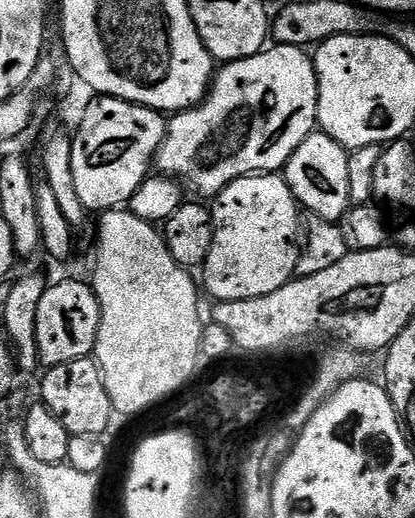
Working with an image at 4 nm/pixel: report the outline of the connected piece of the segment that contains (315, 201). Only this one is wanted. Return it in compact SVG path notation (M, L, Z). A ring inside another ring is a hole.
M312 133L297 145L293 157L289 157L285 168L285 178L293 197L304 212L316 219L327 219L330 223L339 223L343 215L352 206L349 197L349 161L348 148L342 147L333 137L322 133Z

